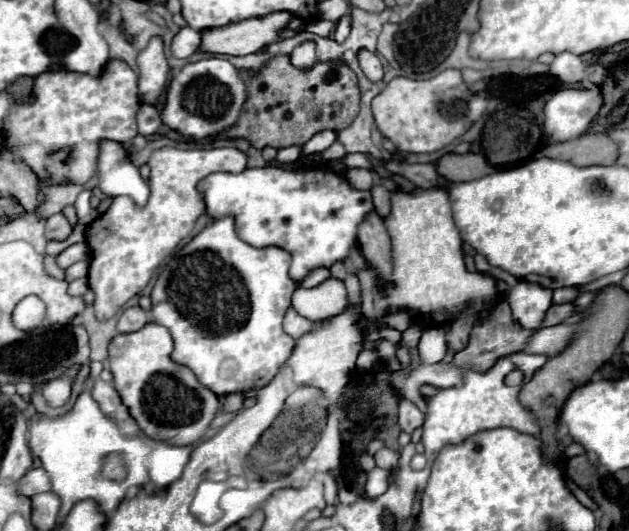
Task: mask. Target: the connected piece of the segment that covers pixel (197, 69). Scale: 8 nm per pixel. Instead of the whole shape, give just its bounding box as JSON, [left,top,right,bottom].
[162,57,246,139]

